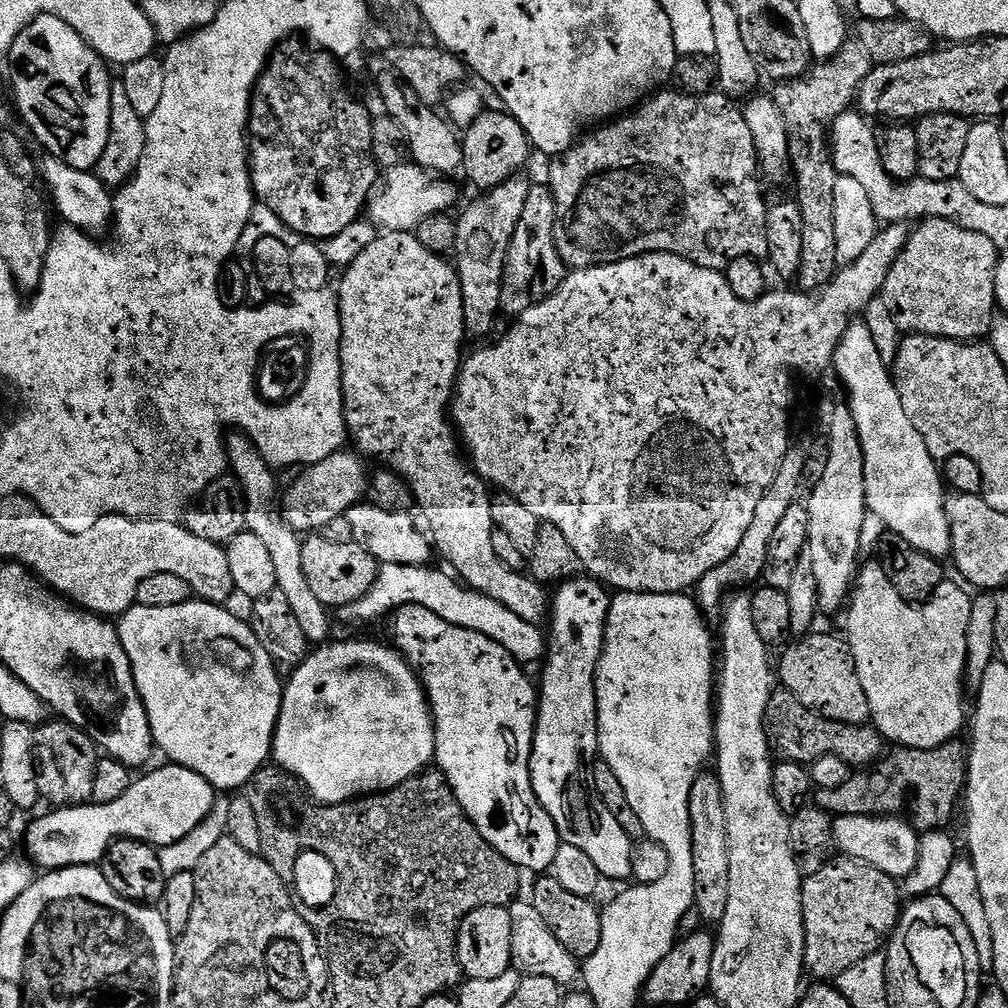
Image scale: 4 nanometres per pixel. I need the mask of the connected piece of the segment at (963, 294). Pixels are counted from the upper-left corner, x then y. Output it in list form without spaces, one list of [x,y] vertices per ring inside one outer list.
[[[921,219],[911,229],[906,246],[898,254],[894,266],[890,266],[890,274],[886,274],[882,298],[894,322],[898,322],[901,333],[980,342],[991,333],[992,318],[998,312],[996,264],[999,261],[998,248],[985,235],[963,229],[952,221]]]

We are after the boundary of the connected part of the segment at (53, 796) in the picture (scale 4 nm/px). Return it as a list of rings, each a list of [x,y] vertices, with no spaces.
[[[45,722],[36,728],[36,733],[34,734],[34,754],[36,755],[36,773],[38,774],[38,790],[40,791],[41,801],[47,802],[49,800],[49,805],[55,806],[56,808],[76,808],[80,804],[86,804],[91,801],[92,795],[94,794],[94,770],[96,769],[96,761],[98,759],[98,749],[96,746],[96,741],[91,740],[88,737],[88,733],[82,731],[80,728],[75,728],[73,724],[67,722]]]

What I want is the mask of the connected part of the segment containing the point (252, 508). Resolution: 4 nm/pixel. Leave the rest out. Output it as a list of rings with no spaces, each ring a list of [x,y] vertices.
[[[232,434],[227,437],[226,464],[244,491],[244,503],[248,505],[247,531],[258,534],[258,538],[262,538],[262,543],[269,548],[270,555],[274,558],[277,589],[286,594],[286,599],[294,609],[294,614],[302,626],[302,634],[306,634],[309,645],[323,645],[331,637],[328,636],[332,632],[332,620],[328,617],[331,615],[329,609],[325,608],[322,602],[318,602],[318,597],[310,590],[310,582],[306,582],[306,570],[302,570],[304,540],[301,533],[288,525],[278,511],[277,473],[272,465],[264,461],[255,444],[243,434]]]

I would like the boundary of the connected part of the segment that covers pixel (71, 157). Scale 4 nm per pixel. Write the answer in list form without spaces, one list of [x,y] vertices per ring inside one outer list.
[[[39,16],[26,25],[14,42],[10,59],[10,87],[16,91],[20,116],[36,135],[37,142],[44,147],[43,151],[66,162],[66,166],[74,166],[74,170],[93,171],[102,158],[102,150],[106,150],[106,142],[110,136],[110,94],[114,77],[108,73],[109,65],[73,28],[66,26],[66,22],[62,22],[62,18],[57,16]]]

